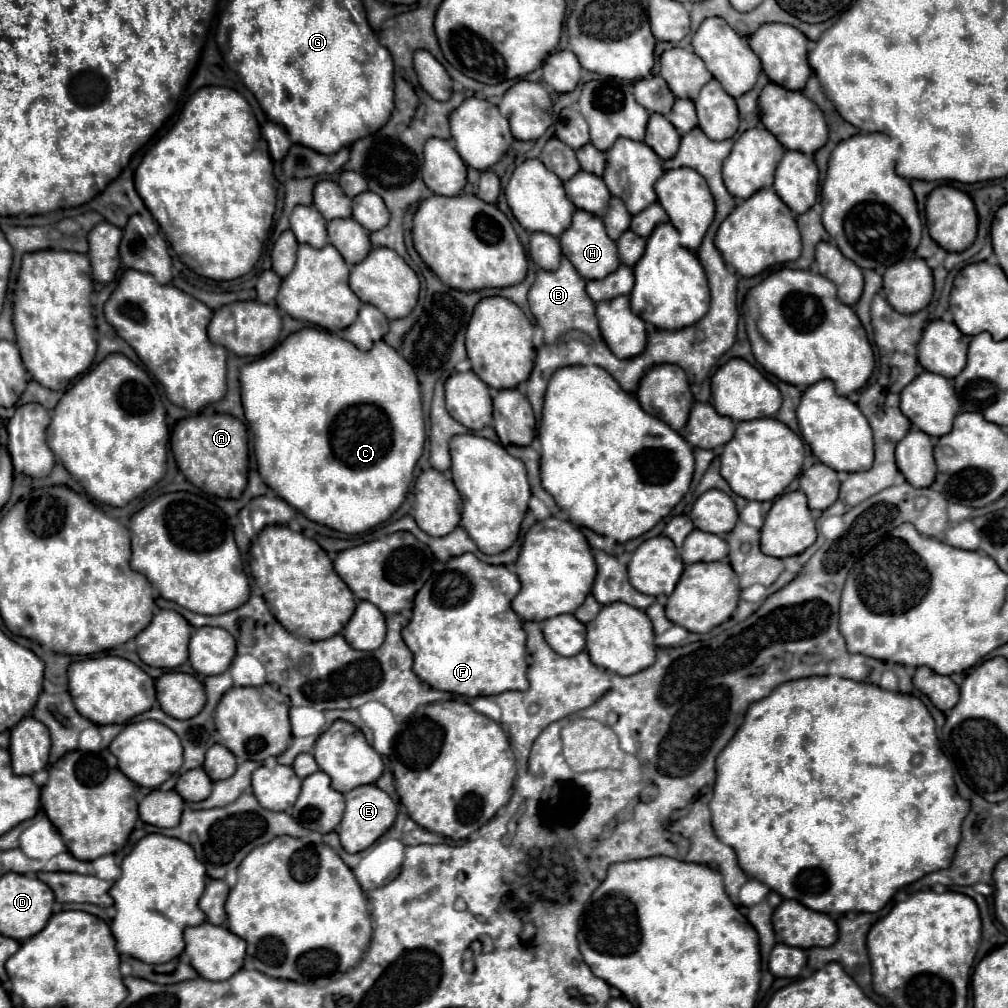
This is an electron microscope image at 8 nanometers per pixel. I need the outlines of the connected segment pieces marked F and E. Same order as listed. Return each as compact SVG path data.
M464 553L446 565L446 573L428 579L428 583L416 593L414 615L402 629L402 637L414 653L414 673L434 689L450 691L466 697L498 695L504 691L526 691L526 633L520 617L510 609L510 601L520 589L516 573L510 573L505 565L488 565L478 561L472 553Z
M360 785L348 791L344 797L346 797L346 811L344 811L340 833L338 833L340 843L348 853L360 853L368 849L380 835L384 835L392 827L396 819L396 803L392 801L388 793L384 793L376 785Z

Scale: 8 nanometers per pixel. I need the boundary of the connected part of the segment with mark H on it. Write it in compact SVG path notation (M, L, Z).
M582 209L574 213L570 227L566 229L566 233L560 235L560 245L562 245L562 253L570 259L570 263L578 269L578 273L584 279L602 279L610 275L614 269L618 269L620 265L616 243L606 235L602 219Z

